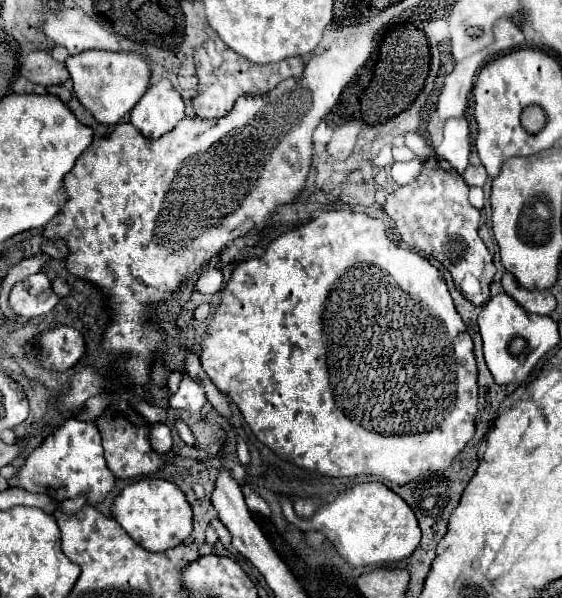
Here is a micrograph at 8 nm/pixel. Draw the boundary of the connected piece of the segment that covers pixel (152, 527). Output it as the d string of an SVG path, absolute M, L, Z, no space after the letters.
M141 479L127 485L111 505L117 523L147 551L167 551L181 545L193 531L193 507L185 493L165 479Z

